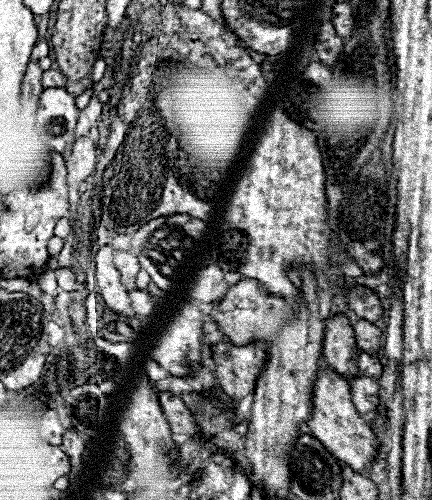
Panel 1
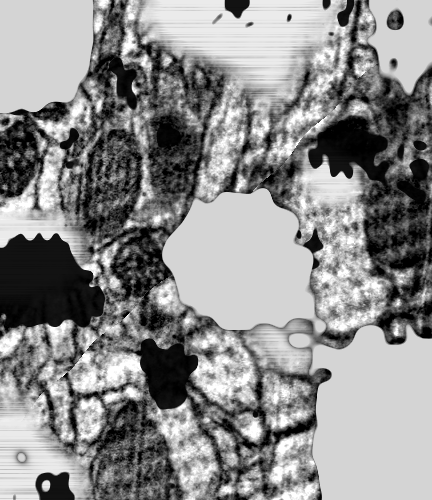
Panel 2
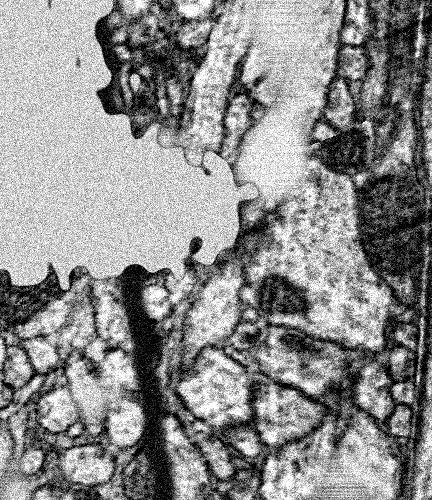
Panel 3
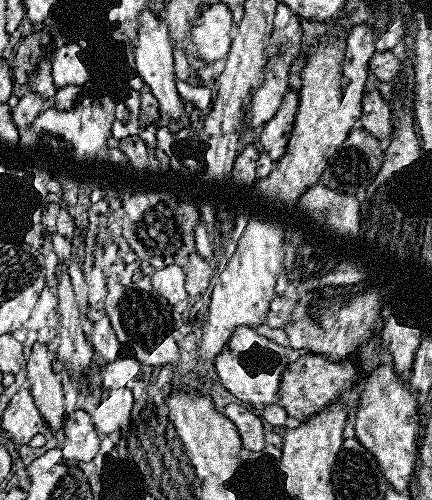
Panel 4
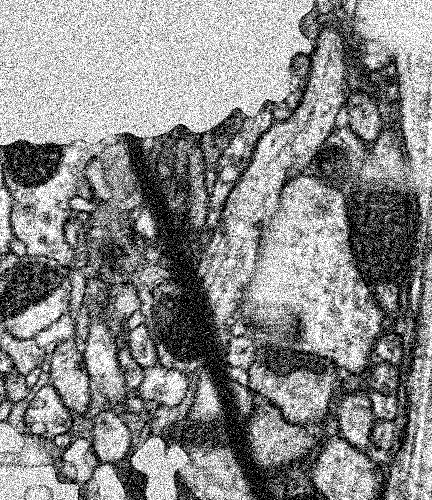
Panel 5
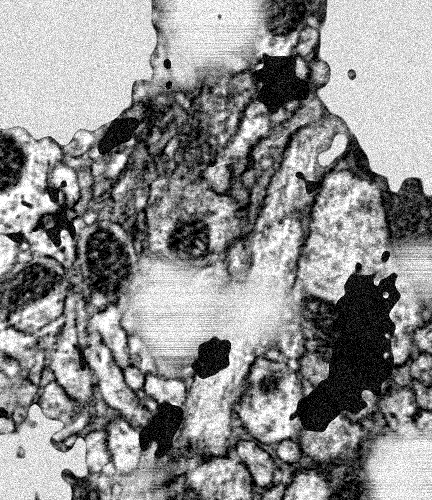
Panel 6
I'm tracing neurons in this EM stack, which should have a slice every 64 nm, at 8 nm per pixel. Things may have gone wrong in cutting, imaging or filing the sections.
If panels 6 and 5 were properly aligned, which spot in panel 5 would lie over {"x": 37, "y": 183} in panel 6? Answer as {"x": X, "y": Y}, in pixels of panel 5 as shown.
{"x": 71, "y": 172}

